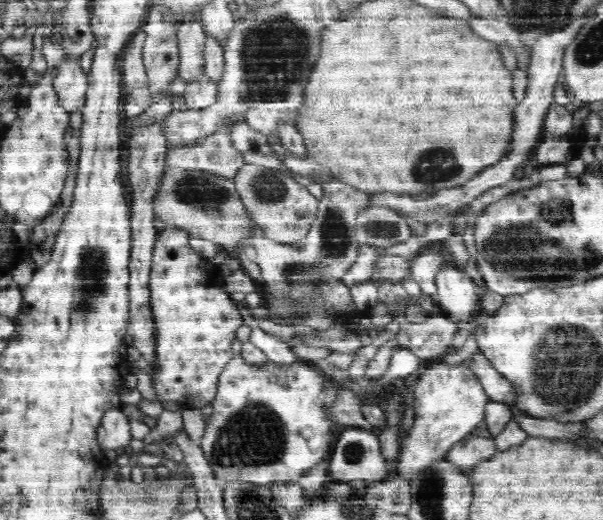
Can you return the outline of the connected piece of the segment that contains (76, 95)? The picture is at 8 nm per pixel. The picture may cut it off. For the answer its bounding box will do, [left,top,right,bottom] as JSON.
[53,60,88,118]

